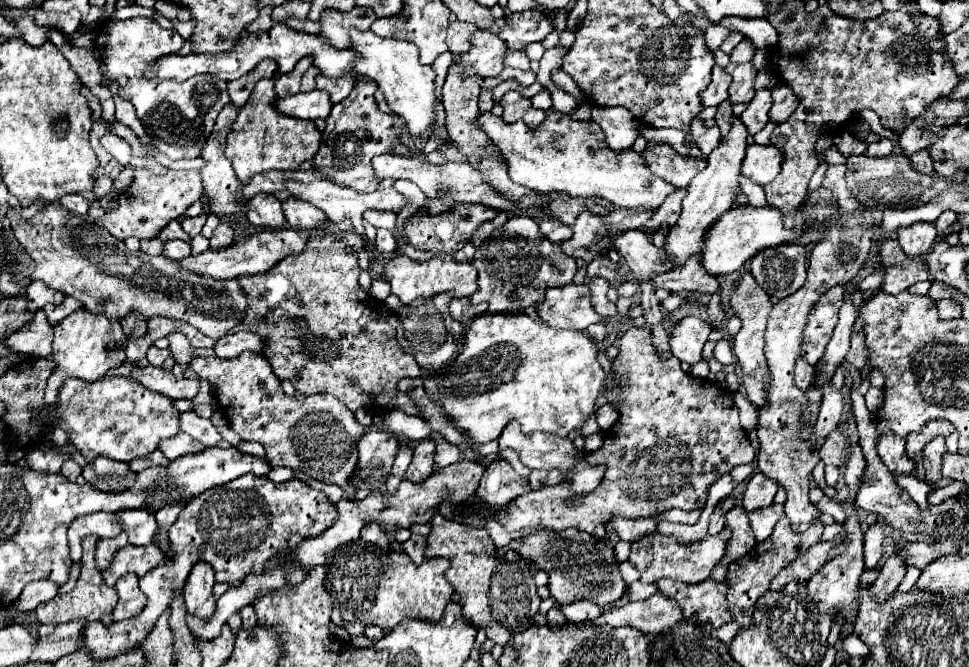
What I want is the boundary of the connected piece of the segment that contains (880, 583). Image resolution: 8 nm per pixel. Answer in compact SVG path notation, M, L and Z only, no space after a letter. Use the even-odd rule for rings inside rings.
M891 555L885 565L879 571L879 577L875 579L875 583L871 585L871 593L875 599L885 601L889 595L893 595L893 591L897 589L897 585L903 581L905 575L905 563L899 555Z

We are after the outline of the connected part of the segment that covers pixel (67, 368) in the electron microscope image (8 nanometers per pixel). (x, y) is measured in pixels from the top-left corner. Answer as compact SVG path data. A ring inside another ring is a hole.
M81 307L73 311L69 317L65 317L63 321L59 321L53 329L55 329L53 361L57 363L57 367L51 373L45 389L47 403L57 401L59 387L67 377L79 377L88 383L93 383L101 379L107 373L107 369L119 367L125 361L127 337L123 335L117 319L109 319L103 313L91 313L89 309Z

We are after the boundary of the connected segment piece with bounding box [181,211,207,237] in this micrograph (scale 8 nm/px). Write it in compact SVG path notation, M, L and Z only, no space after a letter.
M203 211L203 213L199 213L197 217L189 217L189 219L185 219L181 225L183 225L185 233L189 233L189 237L195 237L195 235L201 233L201 227L205 225L205 219L207 219L207 213Z

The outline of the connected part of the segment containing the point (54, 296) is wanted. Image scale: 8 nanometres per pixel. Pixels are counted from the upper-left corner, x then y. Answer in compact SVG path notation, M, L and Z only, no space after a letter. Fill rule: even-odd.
M33 281L29 285L29 291L27 291L27 307L29 307L29 311L37 311L37 309L41 309L47 303L59 305L64 297L65 295L61 292L53 291L51 287L45 287L45 283Z

